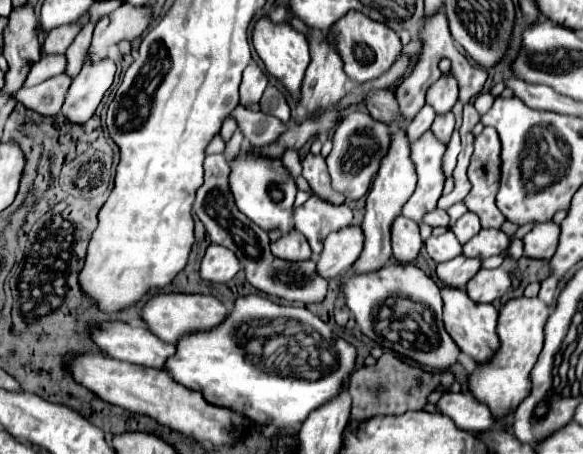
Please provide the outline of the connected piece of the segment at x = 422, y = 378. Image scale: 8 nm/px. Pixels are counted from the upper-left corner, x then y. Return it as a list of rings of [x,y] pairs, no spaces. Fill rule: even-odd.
[[[385,351],[373,367],[363,367],[351,375],[349,381],[349,395],[353,399],[349,423],[363,423],[367,419],[379,417],[379,415],[403,415],[407,411],[423,411],[429,395],[439,385],[451,385],[455,383],[455,375],[451,371],[425,371],[417,365],[411,365],[403,359],[399,359],[393,351]],[[373,389],[381,389],[381,395],[373,395]]]

